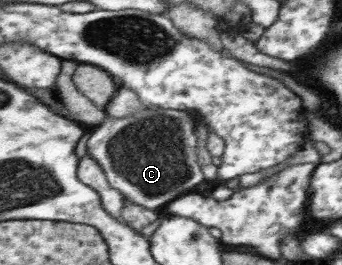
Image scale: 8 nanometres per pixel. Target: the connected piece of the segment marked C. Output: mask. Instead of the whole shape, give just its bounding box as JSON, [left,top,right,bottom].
[78,108,202,232]

